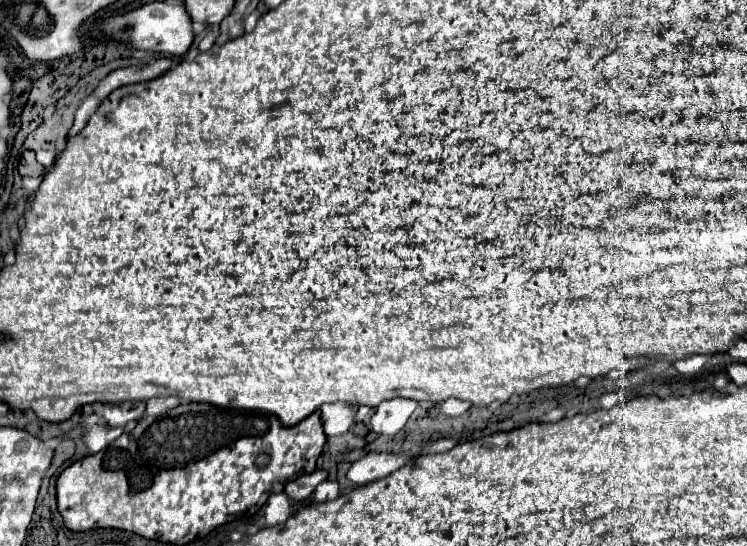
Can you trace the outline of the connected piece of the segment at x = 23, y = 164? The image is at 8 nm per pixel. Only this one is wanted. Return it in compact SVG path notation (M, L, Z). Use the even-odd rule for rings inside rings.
M23 151L21 159L19 159L19 173L25 177L41 177L45 173L43 165L39 165L35 161L35 153L33 151Z

